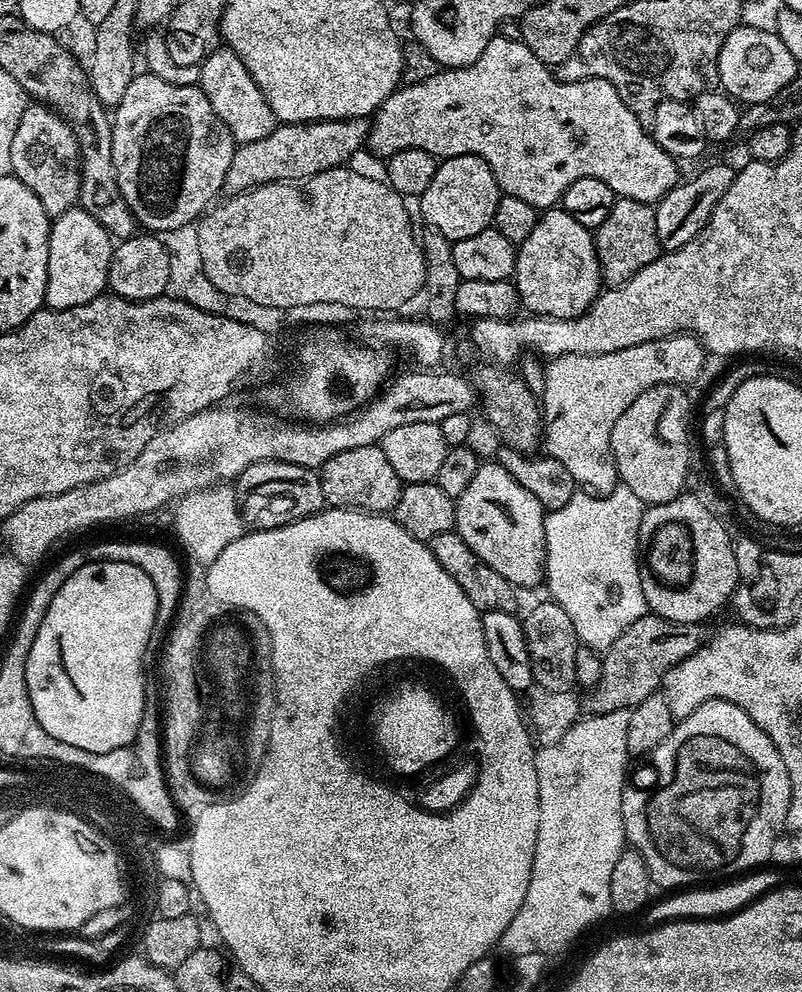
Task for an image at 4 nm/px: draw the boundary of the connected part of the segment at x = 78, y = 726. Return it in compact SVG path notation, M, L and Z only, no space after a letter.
M98 560L87 562L81 566L76 573L63 582L61 589L54 594L50 602L46 616L42 618L42 624L38 627L38 634L27 645L28 657L22 661L25 670L26 686L28 687L29 701L32 704L32 712L35 723L40 726L39 731L43 734L54 734L56 744L69 744L72 750L80 754L106 753L126 747L131 743L139 730L140 720L143 718L144 710L144 684L146 672L144 672L144 660L146 660L147 640L151 636L152 628L155 626L156 607L158 598L154 588L154 582L138 566L130 562Z

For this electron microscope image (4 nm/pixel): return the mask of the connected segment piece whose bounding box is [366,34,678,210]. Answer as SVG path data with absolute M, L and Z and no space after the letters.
M497 34L493 36L492 41L486 46L486 50L482 50L482 54L473 64L468 64L465 68L449 68L447 70L436 70L433 76L425 78L421 84L408 84L391 92L386 99L380 103L380 107L376 109L370 120L368 129L367 147L372 147L372 152L381 158L393 156L398 150L406 150L407 148L417 148L418 150L426 150L431 156L437 158L447 158L449 156L477 156L482 158L490 166L490 170L494 174L494 178L498 182L501 193L514 198L522 198L522 202L530 202L530 206L534 206L537 210L548 210L553 206L559 205L560 195L566 190L566 186L570 186L570 182L578 182L578 178L602 178L602 182L606 182L606 186L610 186L610 190L616 192L617 197L626 200L637 200L643 204L655 205L663 196L676 187L678 177L676 177L677 161L670 154L666 154L666 150L662 150L662 146L658 146L656 141L652 139L649 129L642 125L641 117L635 116L634 113L622 102L620 95L614 90L614 86L605 80L597 80L595 78L579 78L580 80L572 80L569 84L559 84L554 77L551 76L549 65L543 64L538 58L534 58L532 51L524 45L523 40L504 36L505 34Z

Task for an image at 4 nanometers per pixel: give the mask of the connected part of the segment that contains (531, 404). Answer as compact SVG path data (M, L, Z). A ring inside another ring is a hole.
M485 363L485 368L480 368L474 375L474 387L478 397L479 407L485 408L486 418L500 431L503 443L509 448L517 448L520 452L535 453L542 444L542 404L534 393L528 389L528 384L520 376L512 373L508 366L497 366L495 363Z

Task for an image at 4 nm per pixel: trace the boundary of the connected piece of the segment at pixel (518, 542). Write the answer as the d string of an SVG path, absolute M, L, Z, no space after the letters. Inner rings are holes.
M481 463L478 474L470 481L470 486L462 490L456 500L456 527L454 531L490 566L498 570L506 582L515 584L517 589L532 588L545 579L544 559L546 558L546 538L544 518L546 509L500 464Z

